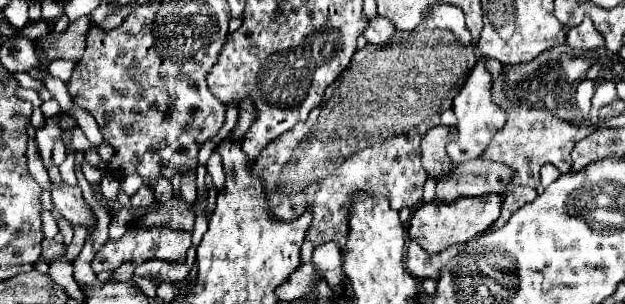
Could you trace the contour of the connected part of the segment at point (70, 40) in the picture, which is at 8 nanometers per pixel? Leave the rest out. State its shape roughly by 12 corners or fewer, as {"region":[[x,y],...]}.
{"region":[[89,16],[73,20],[63,34],[49,32],[43,42],[49,60],[77,62],[91,28]]}

